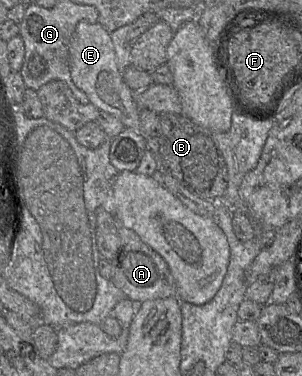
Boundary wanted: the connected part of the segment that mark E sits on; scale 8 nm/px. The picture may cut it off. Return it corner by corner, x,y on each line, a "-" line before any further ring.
79,22
69,45
69,68
73,83
85,93
98,110
117,117
125,126
142,132
140,108
134,100
134,91
124,82
117,63
110,33
98,22

